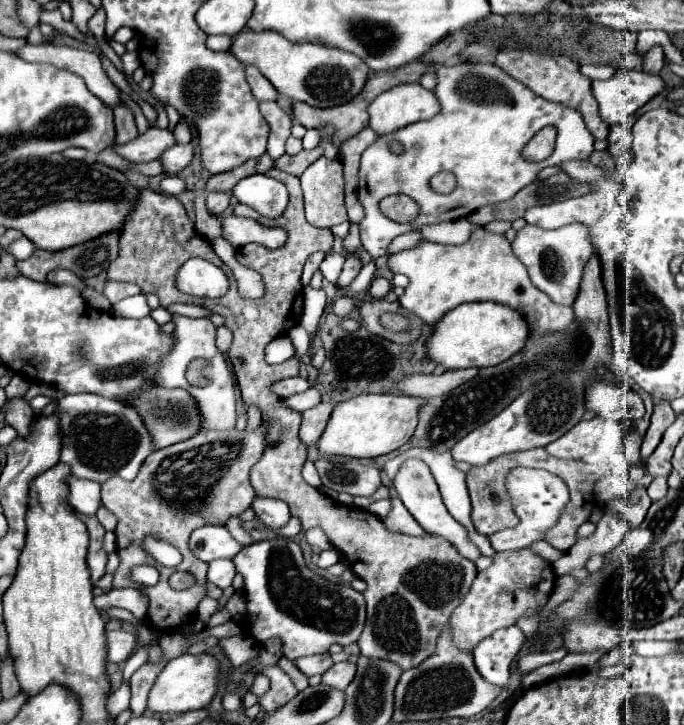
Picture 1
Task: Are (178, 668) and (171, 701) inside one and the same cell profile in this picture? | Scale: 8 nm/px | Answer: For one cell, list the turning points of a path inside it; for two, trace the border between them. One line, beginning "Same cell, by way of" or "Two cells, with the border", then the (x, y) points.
Same cell, by way of (173, 685)

